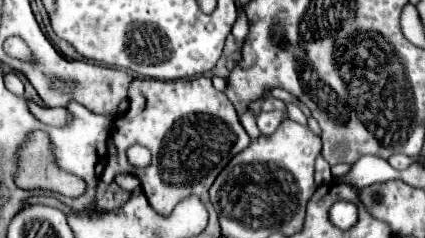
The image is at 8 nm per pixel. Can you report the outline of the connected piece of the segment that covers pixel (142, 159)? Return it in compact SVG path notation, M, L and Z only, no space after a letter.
M136 144L127 151L127 158L131 165L145 168L151 161L151 154L145 147Z

